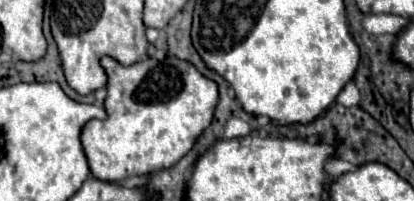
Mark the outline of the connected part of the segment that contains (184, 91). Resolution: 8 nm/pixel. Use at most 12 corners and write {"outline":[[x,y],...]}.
{"outline":[[112,57],[104,121],[80,135],[96,179],[168,169],[218,87],[172,57]]}

